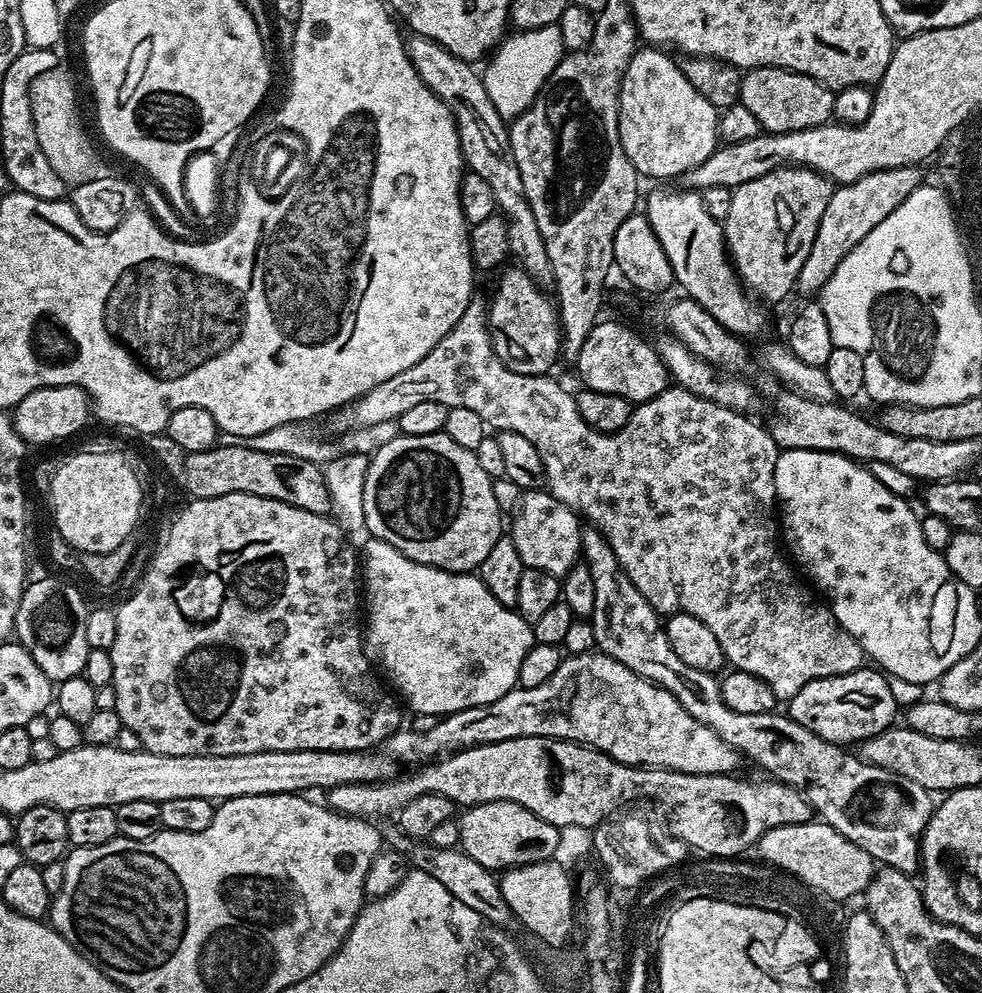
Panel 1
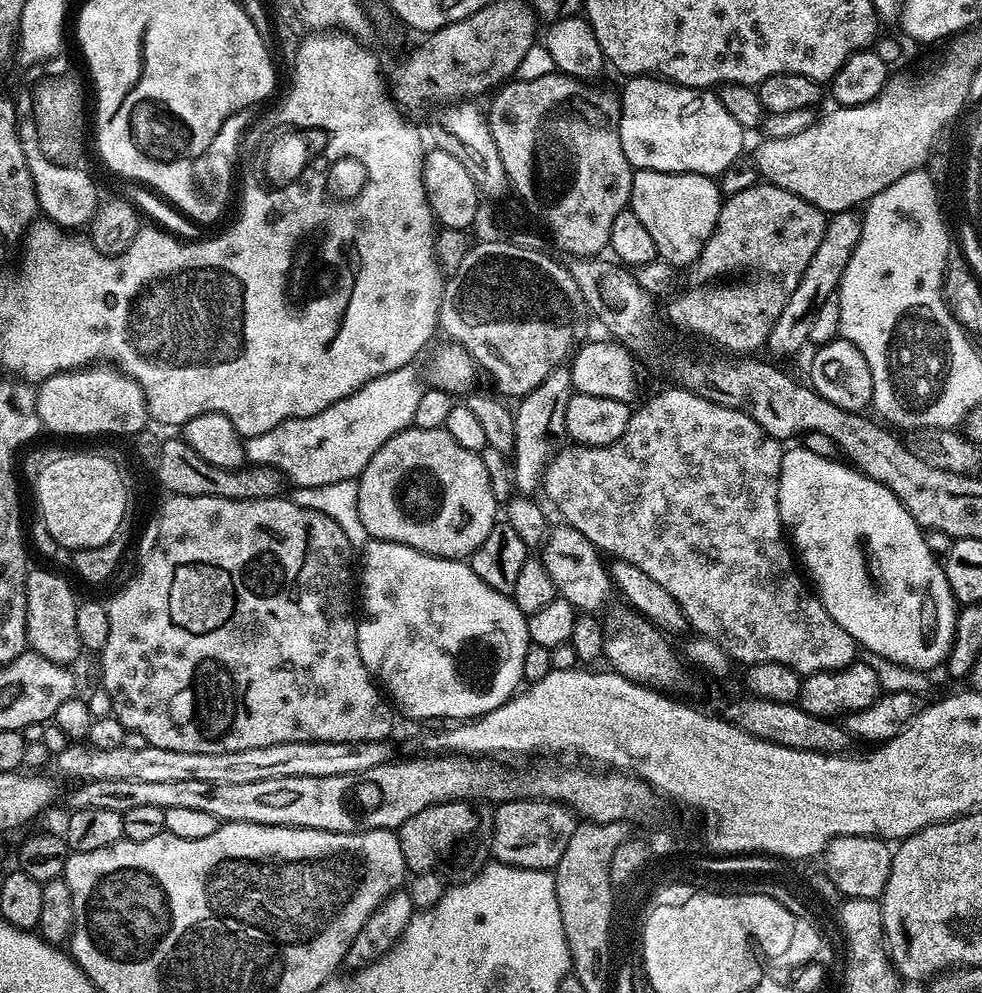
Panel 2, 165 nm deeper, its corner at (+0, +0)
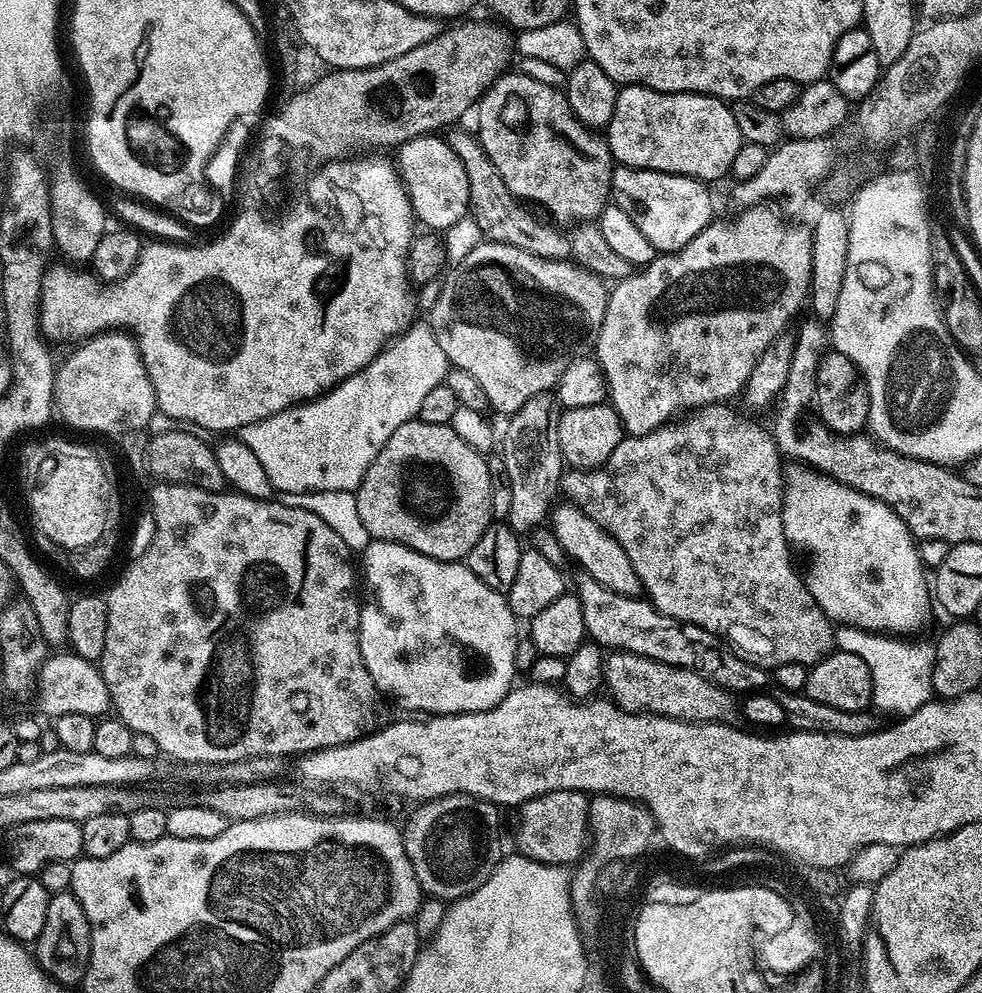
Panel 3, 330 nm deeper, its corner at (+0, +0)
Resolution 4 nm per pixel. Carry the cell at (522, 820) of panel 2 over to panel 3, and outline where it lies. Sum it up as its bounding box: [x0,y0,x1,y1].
[516,788,590,866]

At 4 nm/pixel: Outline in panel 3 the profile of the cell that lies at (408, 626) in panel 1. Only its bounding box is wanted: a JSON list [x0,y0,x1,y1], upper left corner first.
[360,540,518,716]

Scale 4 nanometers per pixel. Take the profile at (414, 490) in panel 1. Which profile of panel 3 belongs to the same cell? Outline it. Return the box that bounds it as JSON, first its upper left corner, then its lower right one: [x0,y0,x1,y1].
[355,418,493,562]

